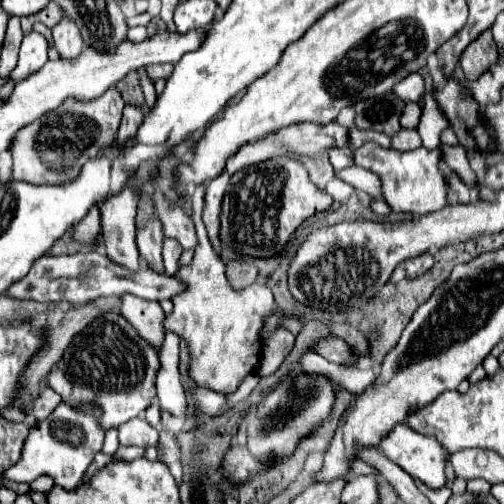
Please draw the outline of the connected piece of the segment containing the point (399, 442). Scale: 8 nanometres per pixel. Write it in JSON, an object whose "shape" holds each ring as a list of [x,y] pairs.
{"shape":[[[398,425],[386,439],[384,445],[380,445],[380,451],[394,461],[398,467],[402,467],[408,475],[414,479],[424,481],[428,489],[442,489],[448,481],[446,477],[446,463],[448,463],[448,449],[436,441],[436,437],[420,435],[412,431],[408,425]]]}

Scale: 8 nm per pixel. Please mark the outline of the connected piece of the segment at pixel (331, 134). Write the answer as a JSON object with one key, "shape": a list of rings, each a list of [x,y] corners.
{"shape":[[[300,123],[300,125],[292,125],[292,127],[284,127],[276,133],[270,133],[268,137],[260,139],[260,141],[254,141],[254,143],[248,143],[244,145],[244,149],[240,149],[240,153],[236,153],[236,157],[232,157],[232,161],[228,161],[226,165],[226,171],[228,175],[234,175],[236,171],[248,167],[248,165],[256,165],[260,161],[266,161],[266,159],[272,159],[272,157],[280,157],[280,155],[314,155],[318,151],[326,151],[330,147],[336,147],[336,145],[348,145],[348,129],[338,125],[338,123],[328,123],[328,125],[316,125],[316,123]]]}

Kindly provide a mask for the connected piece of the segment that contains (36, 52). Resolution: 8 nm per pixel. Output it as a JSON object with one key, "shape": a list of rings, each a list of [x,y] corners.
{"shape":[[[30,31],[22,39],[20,61],[18,61],[18,67],[12,71],[10,81],[22,81],[30,73],[36,73],[46,61],[48,61],[48,43],[46,43],[46,39],[40,33]]]}

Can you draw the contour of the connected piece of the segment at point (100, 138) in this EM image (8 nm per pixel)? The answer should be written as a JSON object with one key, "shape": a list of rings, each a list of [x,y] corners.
{"shape":[[[114,87],[90,101],[66,99],[58,109],[38,117],[32,125],[16,133],[12,141],[12,179],[34,185],[56,185],[72,179],[88,159],[114,143],[122,109],[124,101]]]}

